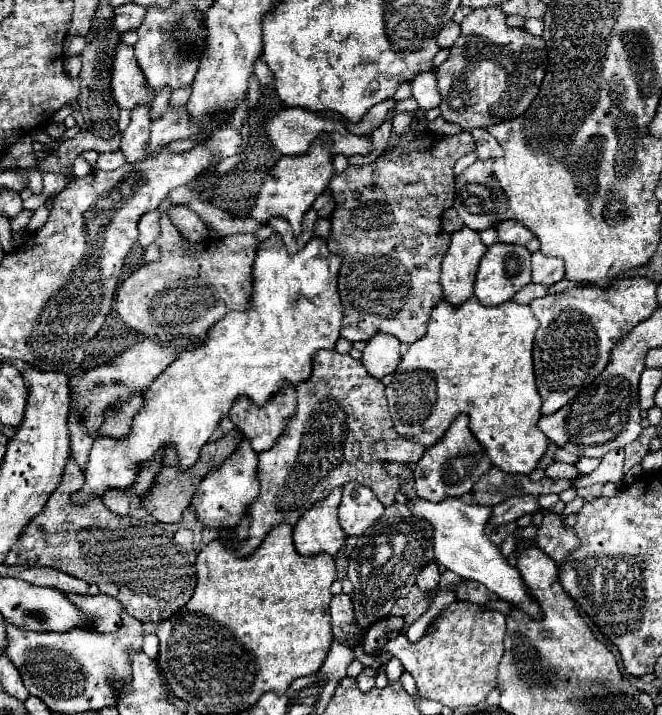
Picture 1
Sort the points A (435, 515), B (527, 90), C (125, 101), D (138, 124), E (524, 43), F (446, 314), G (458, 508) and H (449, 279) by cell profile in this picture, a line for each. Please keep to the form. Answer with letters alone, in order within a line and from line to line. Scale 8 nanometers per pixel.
A G
B E
C
D
F
H

